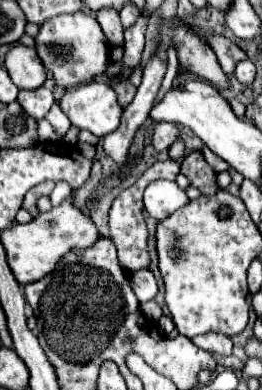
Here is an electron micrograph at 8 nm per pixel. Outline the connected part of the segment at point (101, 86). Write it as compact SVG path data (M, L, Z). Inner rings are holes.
M89 81L67 89L59 101L63 113L79 129L87 129L97 137L115 131L123 109L117 103L115 91L107 83Z

